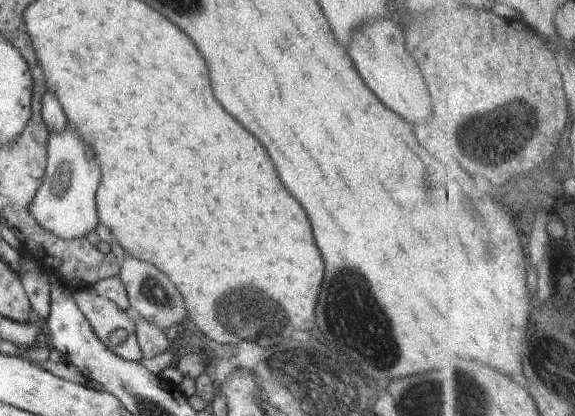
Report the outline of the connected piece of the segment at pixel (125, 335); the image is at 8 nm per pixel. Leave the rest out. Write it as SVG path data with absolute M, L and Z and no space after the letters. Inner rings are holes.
M93 287L73 291L74 302L90 322L94 334L110 352L126 360L142 360L135 324L122 308L100 296Z

